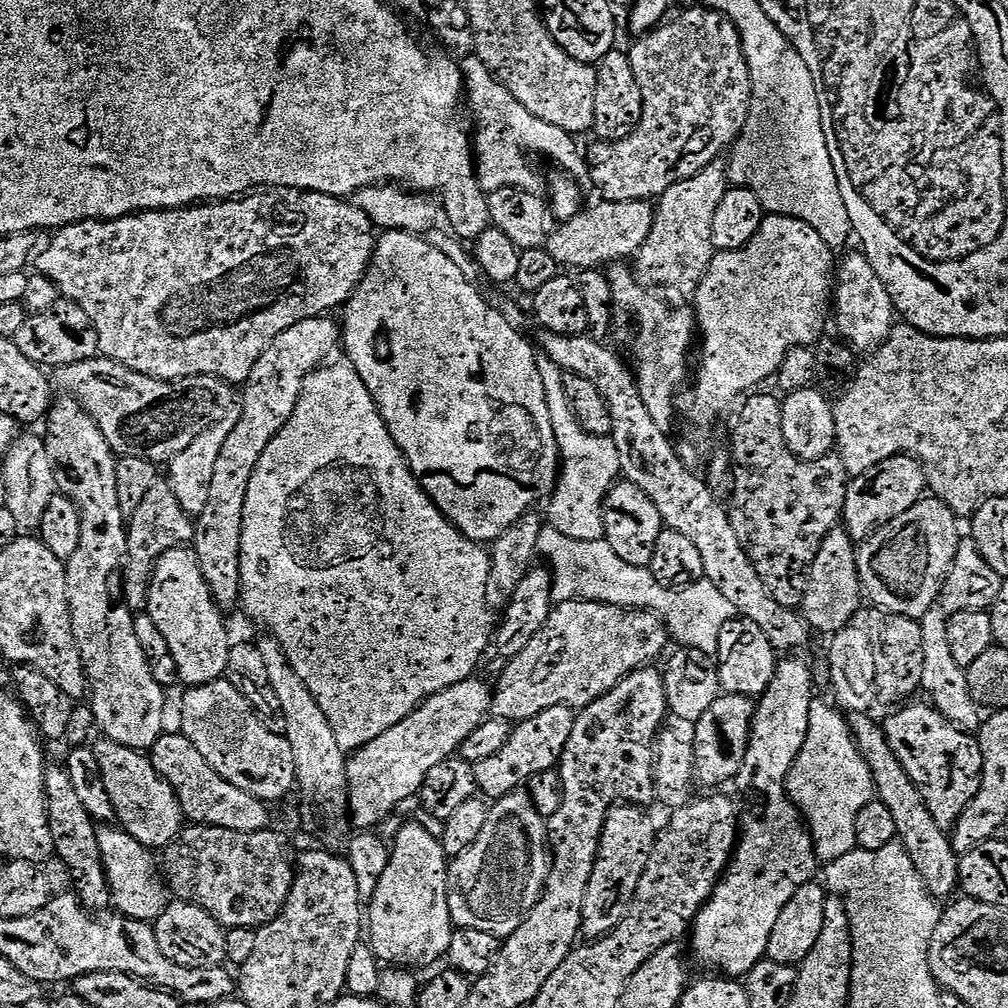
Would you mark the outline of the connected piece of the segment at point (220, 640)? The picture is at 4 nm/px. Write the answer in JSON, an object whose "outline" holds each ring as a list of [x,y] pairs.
{"outline":[[[195,547],[171,548],[158,558],[148,585],[146,612],[154,618],[158,630],[162,630],[162,638],[166,638],[166,646],[170,646],[175,663],[206,666],[176,670],[177,677],[183,683],[185,681],[185,685],[209,684],[221,679],[227,673],[230,639],[228,640],[228,628],[224,625],[225,613],[212,598],[212,591],[208,588],[206,578],[200,569]]]}

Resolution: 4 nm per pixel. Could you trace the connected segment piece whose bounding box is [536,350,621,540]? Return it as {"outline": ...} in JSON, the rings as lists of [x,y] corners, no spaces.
{"outline":[[[543,350],[537,351],[536,365],[538,366],[538,374],[542,374],[542,390],[546,390],[546,406],[550,406],[550,422],[554,428],[554,438],[556,444],[560,448],[560,470],[558,473],[558,479],[555,487],[552,490],[548,504],[548,516],[546,514],[546,520],[553,528],[557,528],[565,538],[574,538],[575,540],[602,540],[604,539],[604,499],[612,485],[617,483],[618,477],[621,475],[620,459],[618,458],[618,446],[614,446],[611,436],[595,436],[590,434],[586,430],[582,430],[582,426],[578,422],[578,418],[574,414],[574,410],[570,406],[570,398],[566,398],[566,388],[564,386],[564,372],[558,367],[555,362],[550,358],[550,354]]]}

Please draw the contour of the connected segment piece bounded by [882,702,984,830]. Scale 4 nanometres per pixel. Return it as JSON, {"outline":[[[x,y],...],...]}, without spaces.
{"outline":[[[908,702],[903,706],[897,707],[896,712],[888,721],[883,721],[882,727],[884,730],[884,737],[890,750],[896,755],[898,762],[904,767],[906,774],[909,779],[912,780],[917,791],[920,792],[924,802],[926,804],[926,810],[930,812],[930,818],[938,824],[942,829],[948,830],[951,829],[952,825],[956,823],[956,819],[962,814],[962,810],[966,810],[966,806],[976,797],[978,790],[980,789],[980,783],[982,782],[982,770],[984,769],[984,763],[982,762],[982,750],[980,749],[980,741],[975,735],[963,732],[961,728],[955,728],[951,722],[948,720],[948,717],[943,716],[937,708],[932,707],[931,703],[923,702],[924,704],[912,704],[916,702]]]}

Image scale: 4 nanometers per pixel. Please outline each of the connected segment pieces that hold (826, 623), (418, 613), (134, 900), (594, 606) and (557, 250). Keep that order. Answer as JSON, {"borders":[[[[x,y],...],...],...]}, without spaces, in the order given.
{"borders":[[[[834,527],[830,530],[830,534],[826,534],[812,567],[808,569],[808,584],[804,588],[802,615],[813,633],[835,634],[841,632],[843,628],[849,627],[855,621],[852,619],[855,618],[856,611],[860,608],[860,572],[862,576],[862,568],[856,565],[856,548],[857,545],[849,538],[843,527]]],[[[351,363],[336,364],[333,368],[329,366],[321,367],[312,373],[302,385],[300,400],[296,403],[296,409],[292,417],[282,426],[282,430],[276,433],[276,436],[262,454],[262,458],[258,462],[258,466],[254,470],[254,474],[250,478],[250,490],[246,490],[246,506],[244,507],[244,517],[242,518],[242,546],[240,547],[240,586],[242,589],[242,604],[248,607],[248,612],[256,620],[261,620],[266,627],[269,628],[271,639],[279,644],[280,649],[284,652],[284,657],[290,662],[290,666],[298,674],[298,678],[302,678],[302,682],[306,682],[306,686],[310,690],[310,694],[314,694],[314,698],[318,702],[318,706],[322,708],[322,714],[326,714],[326,722],[330,722],[330,730],[334,730],[334,738],[338,738],[338,746],[342,746],[345,754],[351,754],[364,744],[374,742],[374,738],[378,738],[378,734],[386,734],[386,730],[390,730],[390,726],[398,726],[398,722],[402,722],[402,718],[406,718],[415,708],[420,707],[428,697],[436,692],[441,692],[444,688],[454,686],[462,680],[469,679],[473,675],[472,672],[480,664],[480,655],[487,648],[490,648],[490,641],[494,636],[494,620],[492,624],[493,613],[486,607],[487,600],[487,580],[488,571],[491,568],[489,560],[489,549],[483,543],[475,540],[469,540],[467,536],[453,526],[451,520],[437,508],[436,503],[428,493],[420,485],[420,481],[416,479],[416,475],[412,473],[408,461],[405,460],[403,452],[400,451],[399,445],[394,442],[394,438],[388,433],[387,426],[384,425],[384,419],[380,416],[380,409],[372,401],[372,394],[356,369]]],[[[104,824],[96,828],[96,842],[97,848],[100,851],[99,863],[104,864],[102,867],[102,876],[106,881],[108,880],[108,888],[112,891],[112,900],[116,903],[115,911],[121,916],[128,916],[131,920],[146,920],[155,922],[159,916],[168,909],[170,903],[170,893],[166,887],[166,881],[162,875],[161,869],[158,867],[158,860],[156,860],[151,851],[145,848],[144,845],[139,844],[137,840],[125,832],[119,826]]],[[[583,598],[560,600],[559,603],[553,607],[552,613],[546,618],[542,630],[538,630],[538,634],[534,634],[534,638],[530,638],[530,643],[527,644],[526,650],[522,650],[522,654],[511,657],[511,659],[505,663],[508,665],[505,666],[504,673],[500,676],[500,681],[494,684],[492,706],[490,709],[491,715],[497,720],[519,722],[534,718],[534,714],[542,714],[542,710],[550,710],[550,706],[558,706],[559,704],[564,704],[567,708],[573,710],[584,708],[587,704],[594,703],[598,697],[607,694],[619,680],[625,680],[625,678],[636,671],[636,669],[645,667],[649,662],[652,662],[652,659],[654,659],[667,644],[670,644],[668,629],[663,619],[651,610],[645,610],[643,608],[619,608],[617,604],[600,604],[596,600],[586,600]]],[[[601,199],[599,203],[589,208],[588,205],[581,207],[574,218],[557,223],[549,231],[546,245],[548,253],[565,269],[596,270],[604,266],[600,264],[608,264],[611,260],[635,257],[650,236],[654,208],[649,201],[614,202]]]]}

